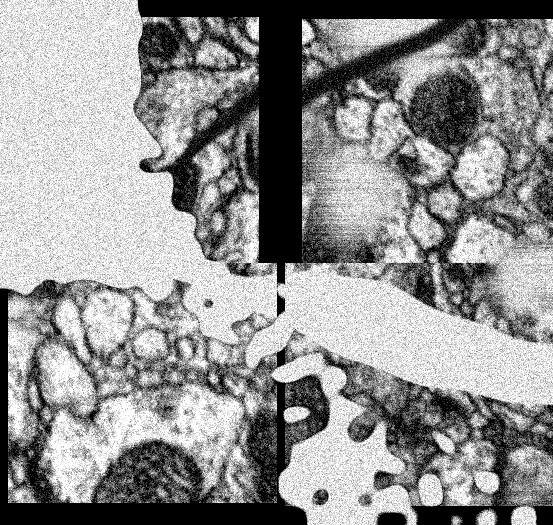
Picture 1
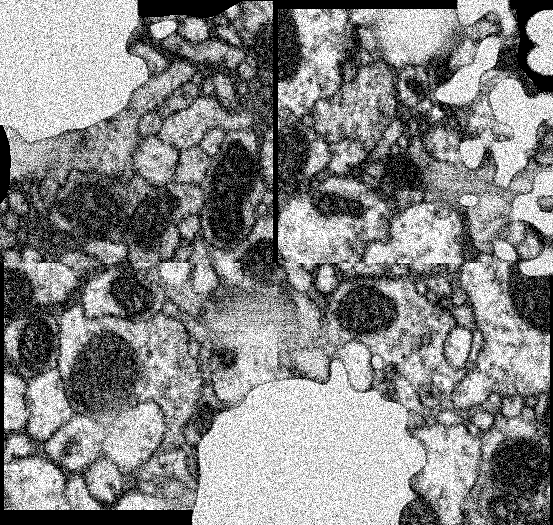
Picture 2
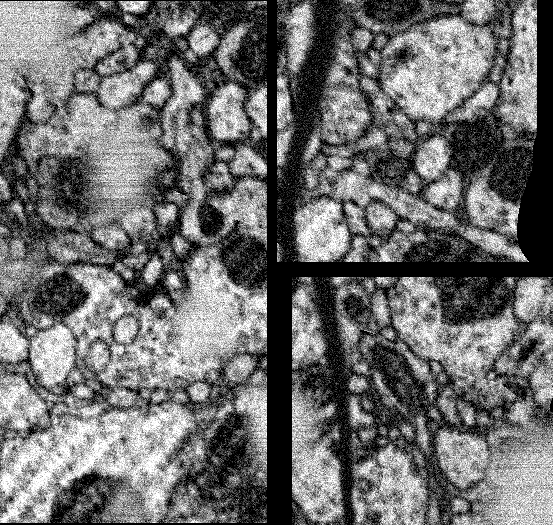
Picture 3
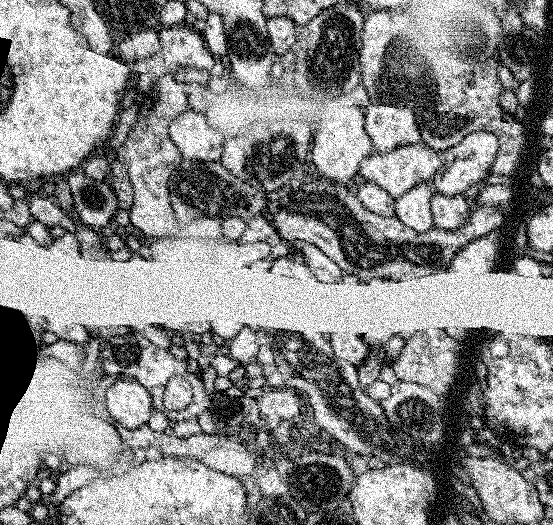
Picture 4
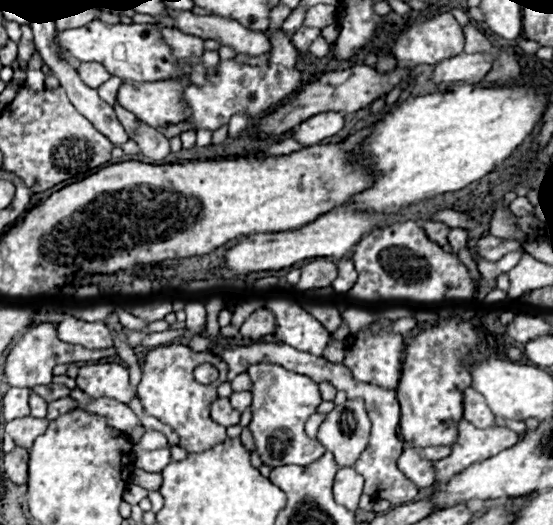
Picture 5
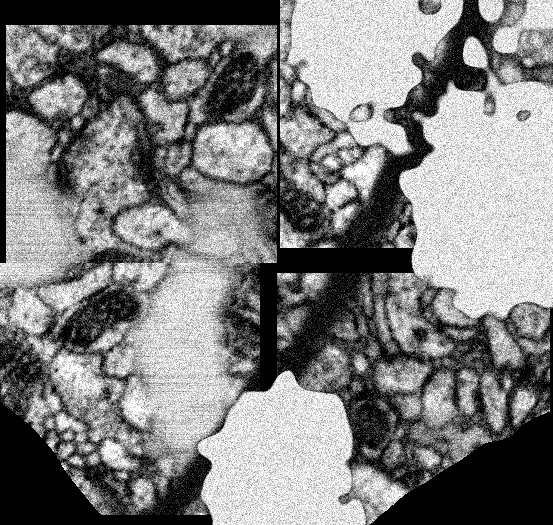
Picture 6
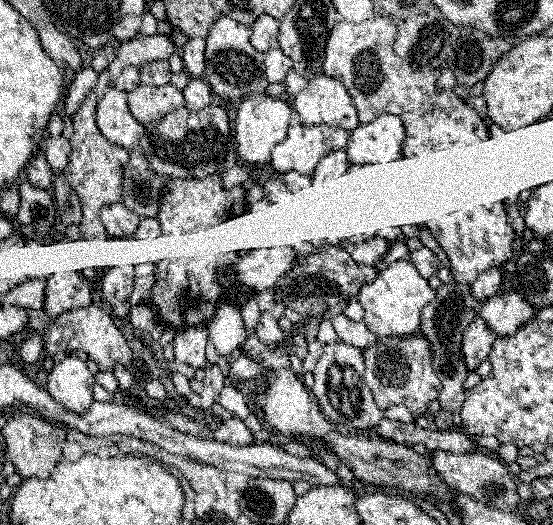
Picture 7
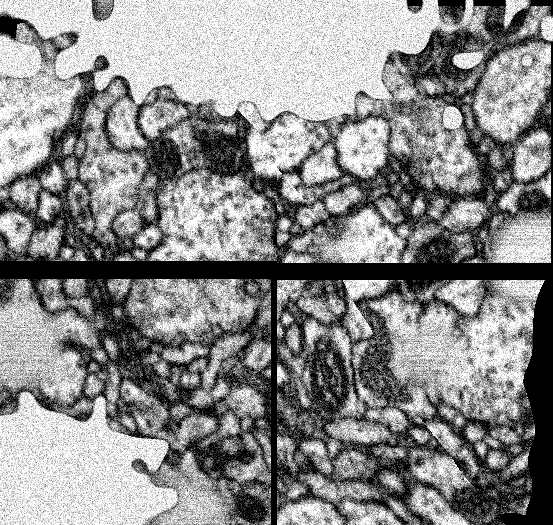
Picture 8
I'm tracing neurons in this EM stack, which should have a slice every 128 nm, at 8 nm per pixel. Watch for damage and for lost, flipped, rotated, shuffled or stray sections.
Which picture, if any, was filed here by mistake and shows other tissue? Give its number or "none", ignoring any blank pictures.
5

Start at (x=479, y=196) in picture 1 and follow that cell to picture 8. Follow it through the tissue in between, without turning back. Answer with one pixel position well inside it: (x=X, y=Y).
(x=363, y=148)

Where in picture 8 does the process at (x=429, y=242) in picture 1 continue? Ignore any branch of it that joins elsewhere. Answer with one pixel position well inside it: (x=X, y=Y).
(x=319, y=168)

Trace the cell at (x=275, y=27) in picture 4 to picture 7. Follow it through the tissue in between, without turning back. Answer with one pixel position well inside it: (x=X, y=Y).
(x=265, y=33)

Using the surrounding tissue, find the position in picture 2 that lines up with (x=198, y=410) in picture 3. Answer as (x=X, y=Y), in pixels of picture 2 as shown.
(x=482, y=429)

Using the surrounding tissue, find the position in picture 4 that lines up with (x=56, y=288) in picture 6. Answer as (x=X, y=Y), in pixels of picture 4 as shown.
(x=390, y=26)

